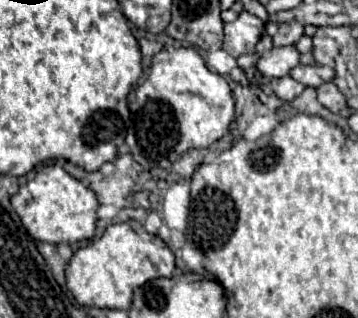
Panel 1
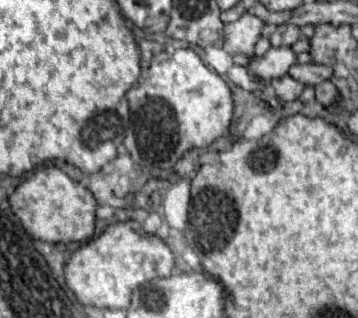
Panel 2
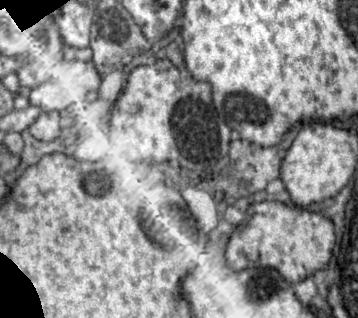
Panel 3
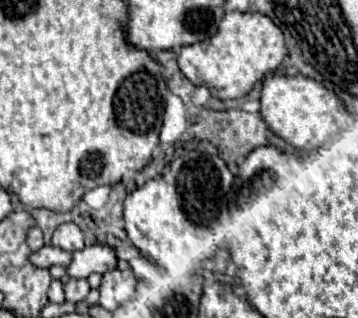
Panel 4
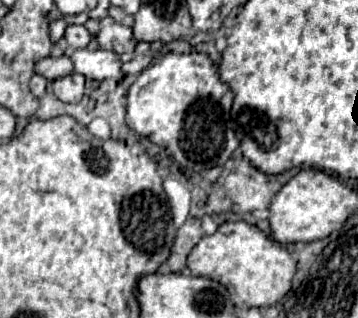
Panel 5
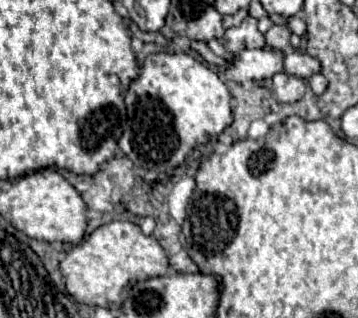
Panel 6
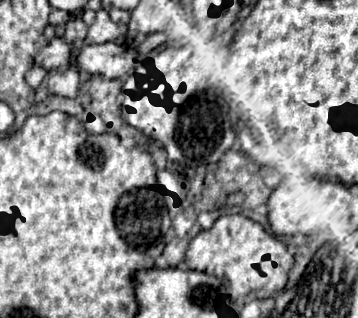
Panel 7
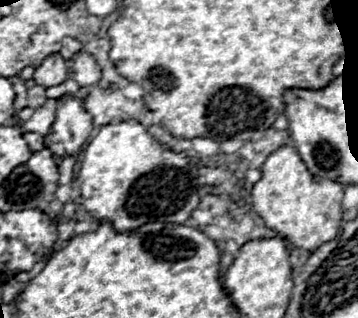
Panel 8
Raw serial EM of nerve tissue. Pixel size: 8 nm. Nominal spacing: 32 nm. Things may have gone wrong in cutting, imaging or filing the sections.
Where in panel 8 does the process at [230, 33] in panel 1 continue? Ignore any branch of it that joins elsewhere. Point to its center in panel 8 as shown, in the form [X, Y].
[41, 120]

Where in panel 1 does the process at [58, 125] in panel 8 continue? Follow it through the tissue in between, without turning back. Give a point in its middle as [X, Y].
[280, 61]

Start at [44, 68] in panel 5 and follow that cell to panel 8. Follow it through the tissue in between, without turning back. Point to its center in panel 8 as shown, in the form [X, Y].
[54, 70]

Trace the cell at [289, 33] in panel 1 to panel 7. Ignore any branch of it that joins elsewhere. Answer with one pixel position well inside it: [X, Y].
[74, 30]

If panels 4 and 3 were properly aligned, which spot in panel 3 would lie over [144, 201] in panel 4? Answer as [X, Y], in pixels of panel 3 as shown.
[140, 144]

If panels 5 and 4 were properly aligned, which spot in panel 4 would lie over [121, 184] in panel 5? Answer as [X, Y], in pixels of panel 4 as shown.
[116, 140]

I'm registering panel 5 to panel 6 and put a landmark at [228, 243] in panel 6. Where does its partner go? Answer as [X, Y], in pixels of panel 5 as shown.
[129, 243]

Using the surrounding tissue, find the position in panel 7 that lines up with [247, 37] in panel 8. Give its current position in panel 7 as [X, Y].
[71, 249]

